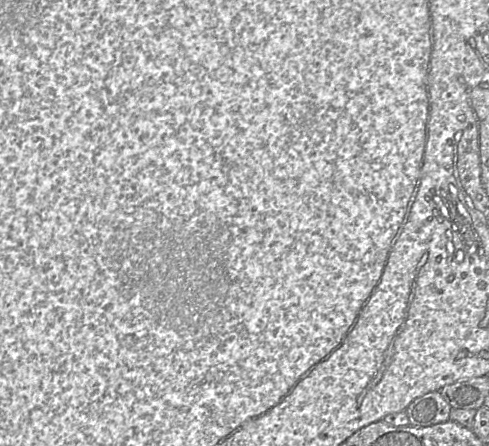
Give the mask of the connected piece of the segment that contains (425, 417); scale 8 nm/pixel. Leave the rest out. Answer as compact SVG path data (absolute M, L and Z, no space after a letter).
M432 391L414 399L405 412L411 426L428 427L450 420L451 409L439 391Z

